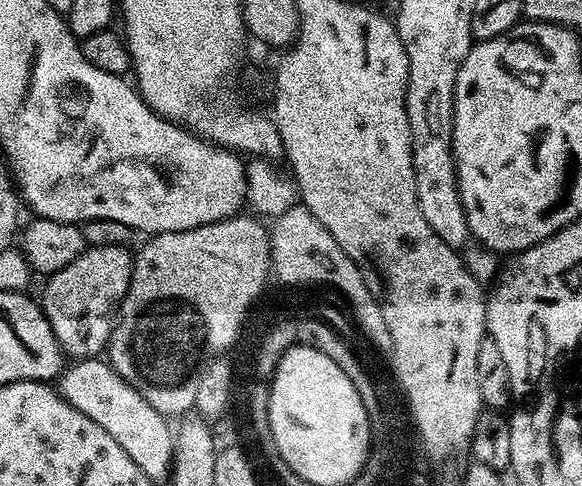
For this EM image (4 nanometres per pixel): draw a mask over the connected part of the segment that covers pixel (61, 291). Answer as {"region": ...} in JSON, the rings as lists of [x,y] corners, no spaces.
{"region":[[[104,245],[103,247],[87,246],[85,253],[76,257],[72,265],[60,269],[55,275],[45,280],[46,292],[40,298],[42,312],[52,325],[52,333],[56,333],[56,341],[67,356],[75,360],[93,359],[101,356],[107,350],[110,342],[110,333],[114,329],[114,321],[118,308],[122,306],[122,299],[132,277],[134,268],[134,255],[129,246]]]}

